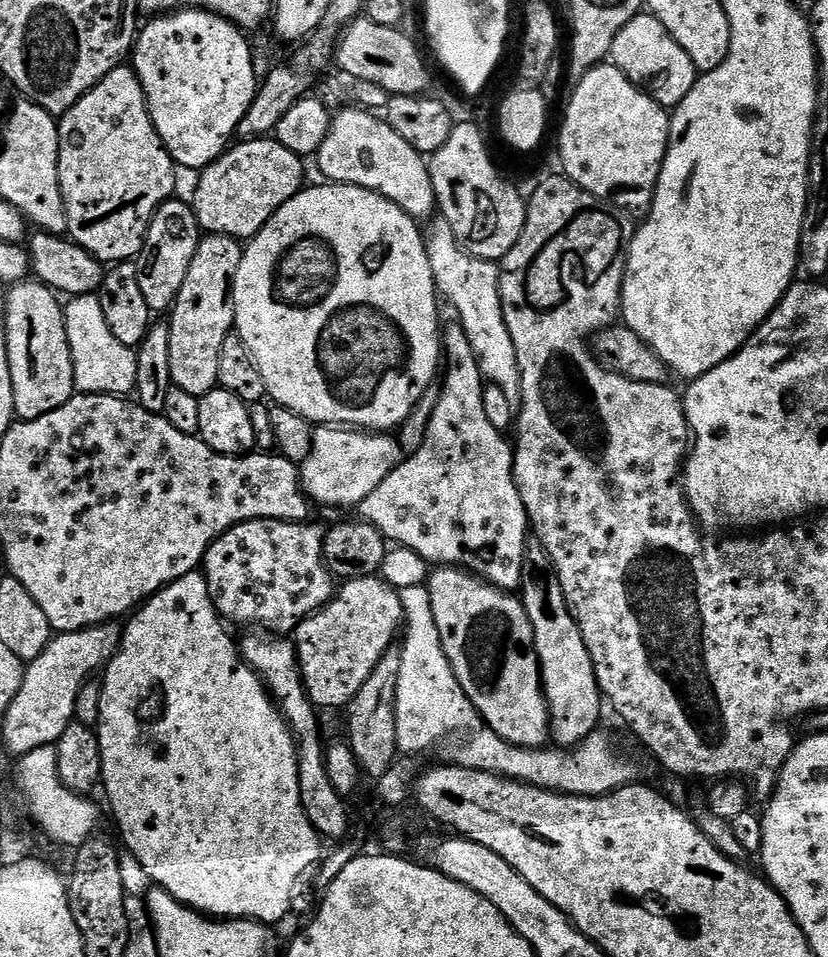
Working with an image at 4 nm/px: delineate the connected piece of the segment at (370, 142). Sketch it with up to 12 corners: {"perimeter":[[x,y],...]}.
{"perimeter":[[359,106],[331,117],[321,177],[437,211],[429,161]]}

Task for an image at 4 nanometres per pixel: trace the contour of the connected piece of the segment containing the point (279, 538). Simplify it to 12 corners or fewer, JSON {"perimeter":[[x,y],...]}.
{"perimeter":[[242,522],[202,575],[229,625],[292,634],[332,599],[325,529]]}

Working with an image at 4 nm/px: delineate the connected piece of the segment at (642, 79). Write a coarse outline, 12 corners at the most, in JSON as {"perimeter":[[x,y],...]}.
{"perimeter":[[651,14],[610,53],[626,79],[675,110],[698,79],[690,54]]}

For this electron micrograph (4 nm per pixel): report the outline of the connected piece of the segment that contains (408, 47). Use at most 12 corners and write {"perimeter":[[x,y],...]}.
{"perimeter":[[357,18],[335,67],[389,96],[429,91],[428,68],[399,27]]}

